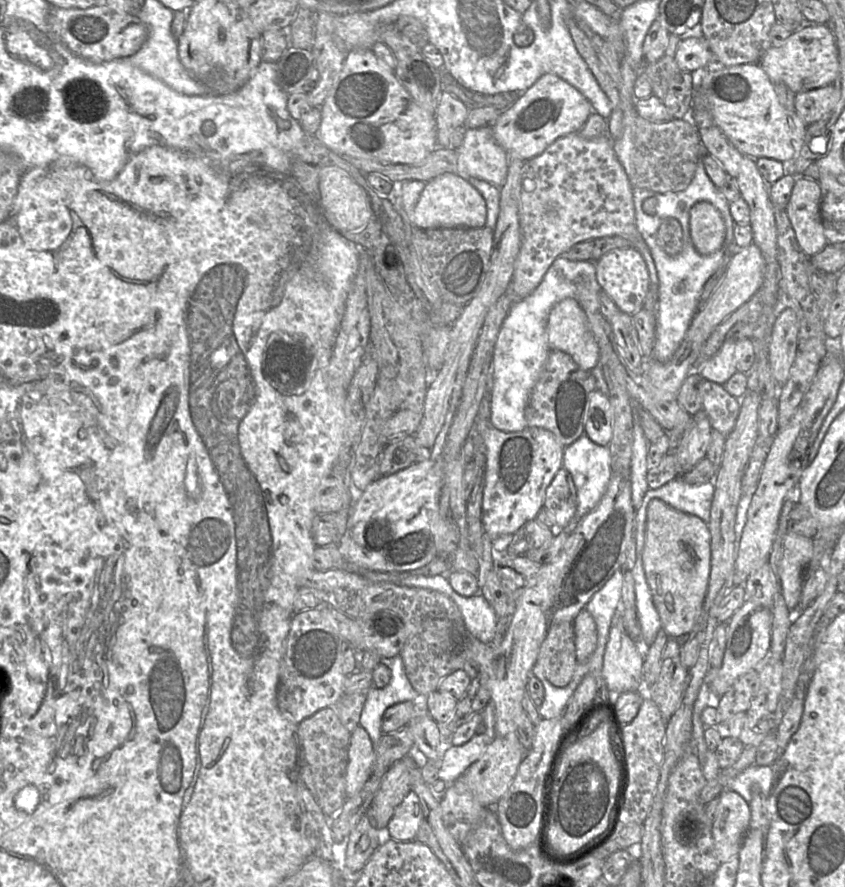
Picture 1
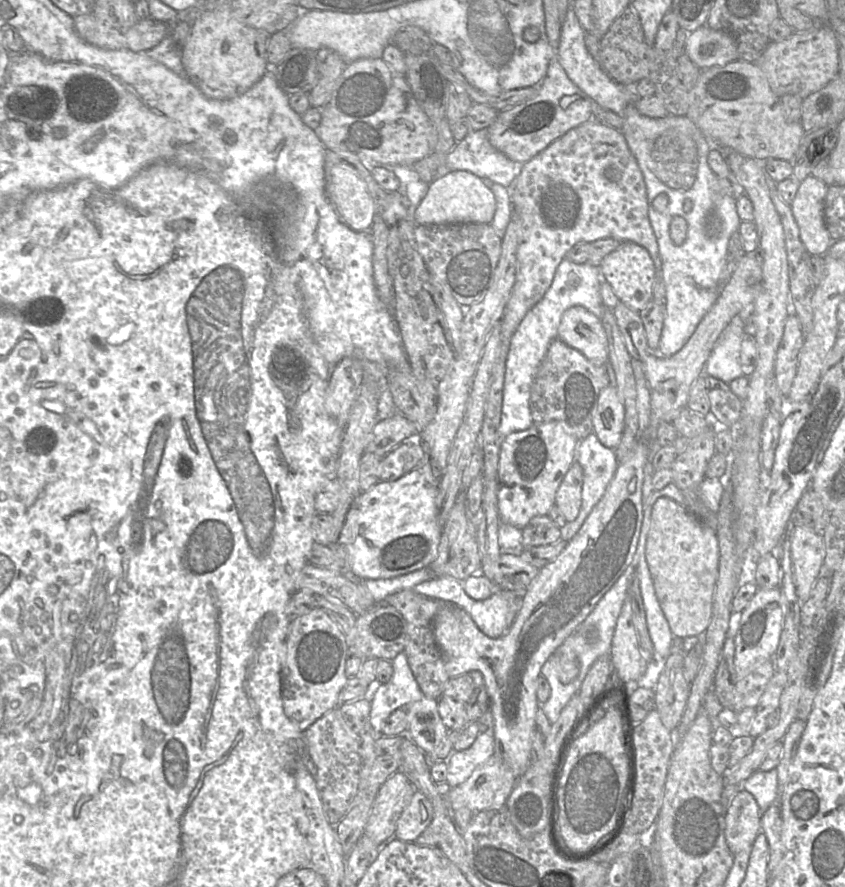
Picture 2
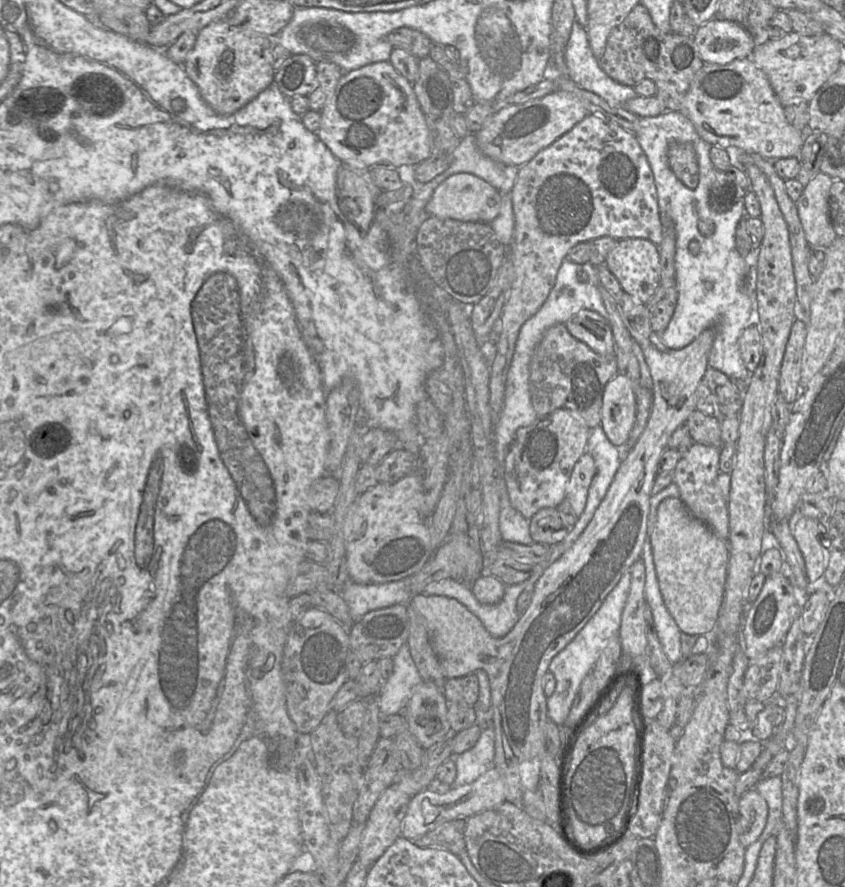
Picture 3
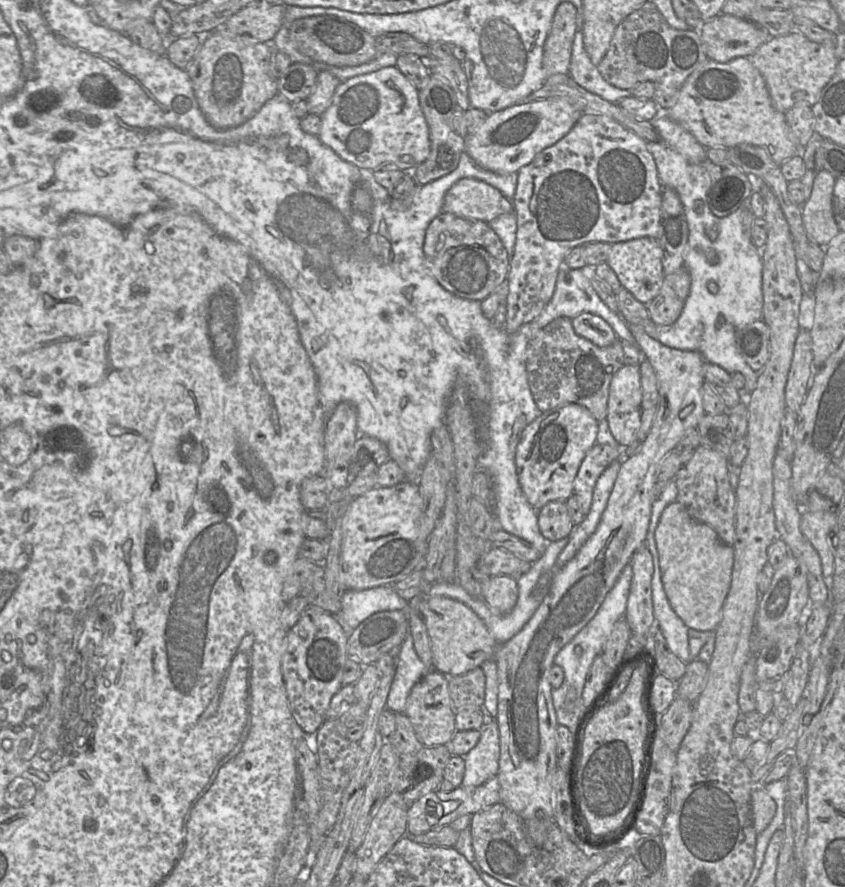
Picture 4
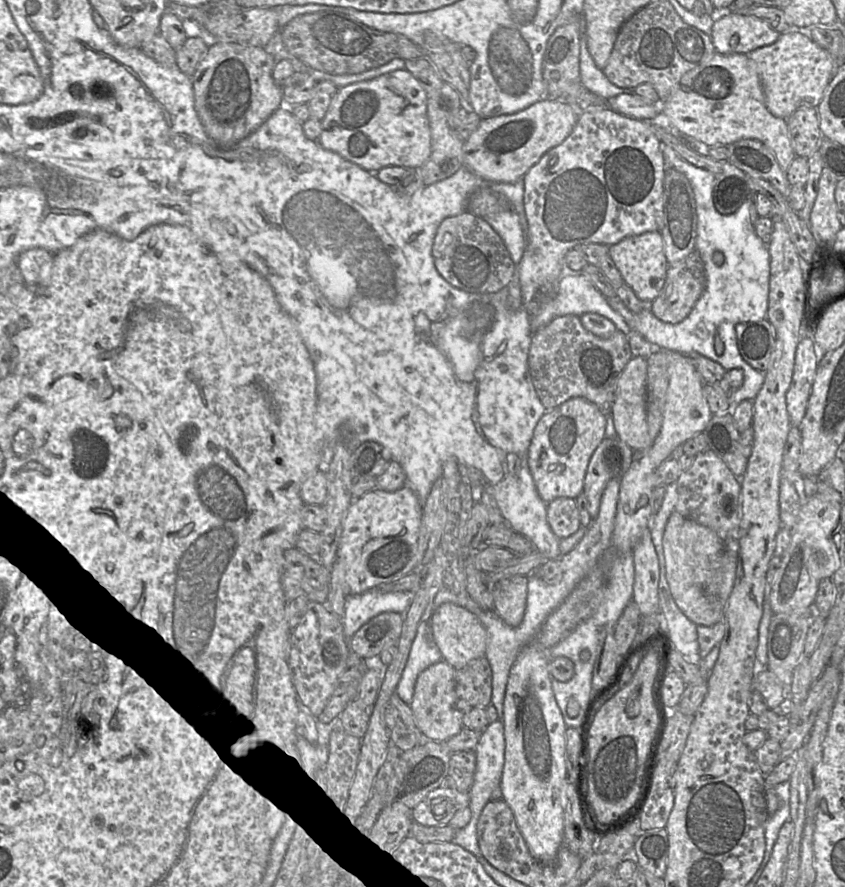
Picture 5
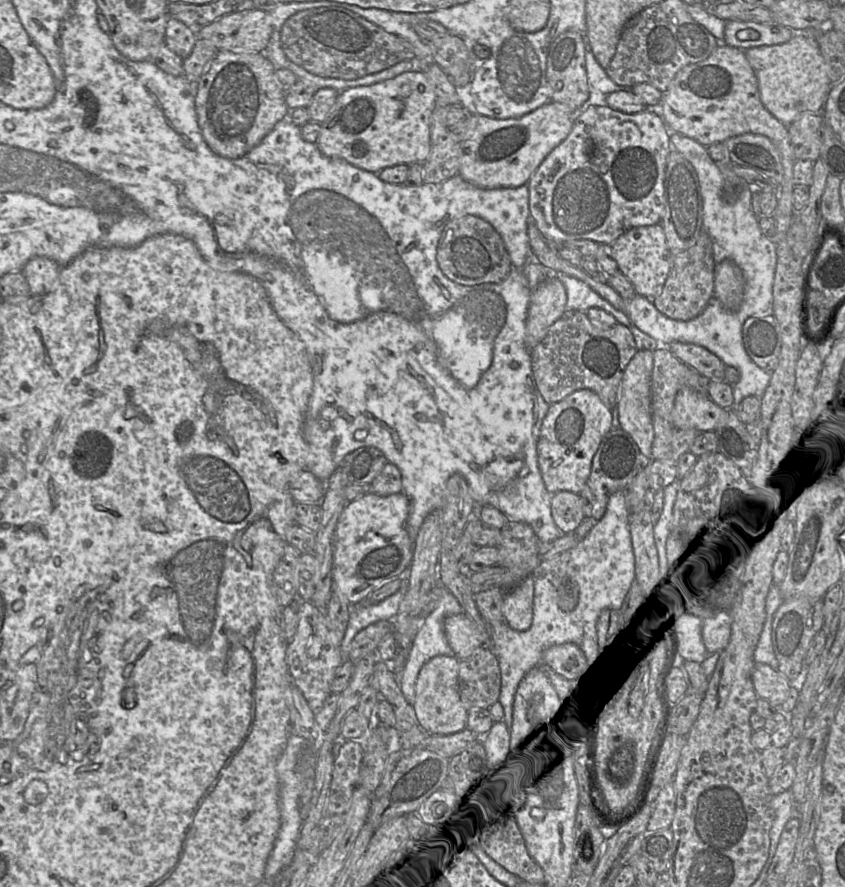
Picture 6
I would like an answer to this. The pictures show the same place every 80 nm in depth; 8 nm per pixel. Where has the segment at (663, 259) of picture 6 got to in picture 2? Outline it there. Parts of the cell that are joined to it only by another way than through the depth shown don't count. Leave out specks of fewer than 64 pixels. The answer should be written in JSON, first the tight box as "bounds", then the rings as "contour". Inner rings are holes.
{"bounds":[598,242,656,311],"contour":[[[621,242],[617,249],[605,256],[598,268],[601,281],[608,282],[617,298],[629,308],[640,311],[652,299],[656,271],[654,262],[644,247],[634,242]]]}

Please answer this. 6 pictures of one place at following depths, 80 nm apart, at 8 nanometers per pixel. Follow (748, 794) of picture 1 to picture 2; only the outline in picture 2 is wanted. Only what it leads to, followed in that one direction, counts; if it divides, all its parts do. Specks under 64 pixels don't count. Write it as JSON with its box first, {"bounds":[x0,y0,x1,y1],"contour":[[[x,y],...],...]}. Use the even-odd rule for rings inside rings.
{"bounds":[742,769,779,812],"contour":[[[758,769],[742,782],[742,787],[744,791],[753,795],[761,812],[778,803],[779,785],[776,769],[769,771]]]}

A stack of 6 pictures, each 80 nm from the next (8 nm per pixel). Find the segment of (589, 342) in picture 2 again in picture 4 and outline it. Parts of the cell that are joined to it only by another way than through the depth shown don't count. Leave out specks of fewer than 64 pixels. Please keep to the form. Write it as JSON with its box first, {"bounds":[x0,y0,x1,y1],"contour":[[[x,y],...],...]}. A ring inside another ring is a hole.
{"bounds":[571,312,619,347],"contour":[[[583,312],[571,320],[576,334],[598,347],[608,347],[619,340],[610,324],[598,315]]]}

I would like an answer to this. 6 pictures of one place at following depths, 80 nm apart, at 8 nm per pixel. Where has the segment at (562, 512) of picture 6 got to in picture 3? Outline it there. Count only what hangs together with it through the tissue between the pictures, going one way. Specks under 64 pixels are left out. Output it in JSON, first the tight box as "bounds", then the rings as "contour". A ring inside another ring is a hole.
{"bounds":[530,508,567,545],"contour":[[[543,508],[530,519],[530,535],[534,542],[555,545],[564,540],[567,528],[556,508]]]}

